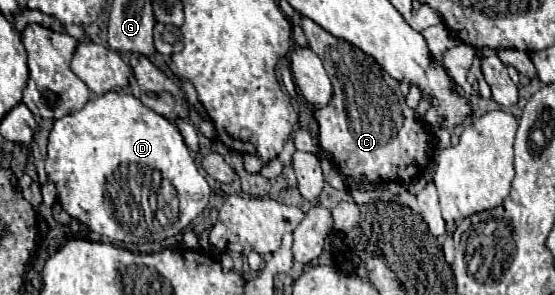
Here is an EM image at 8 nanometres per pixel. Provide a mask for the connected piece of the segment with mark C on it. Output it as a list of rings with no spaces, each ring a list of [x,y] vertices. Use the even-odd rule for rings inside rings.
[[[303,17],[301,27],[309,41],[309,49],[323,61],[335,89],[331,103],[315,111],[321,149],[333,157],[339,171],[347,177],[409,183],[429,163],[433,137],[413,117],[413,109],[407,107],[399,83],[385,75],[373,57],[345,39],[333,37],[315,21]]]

